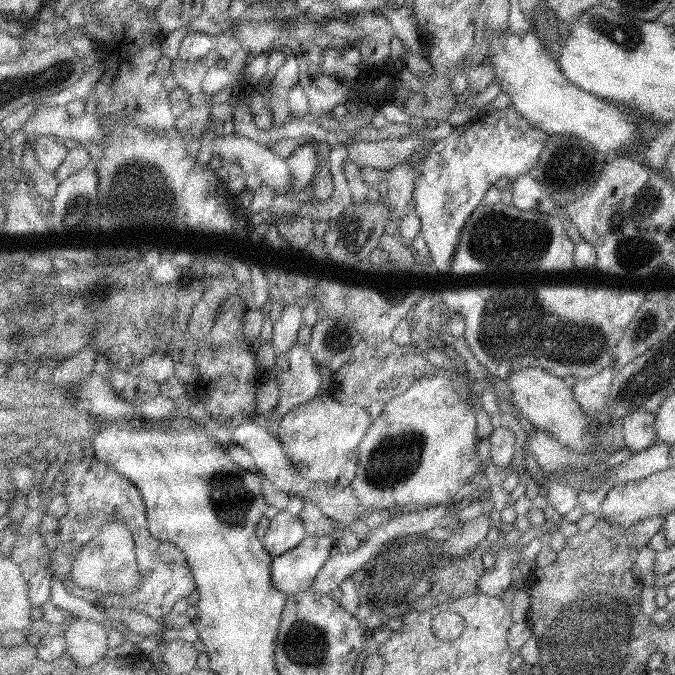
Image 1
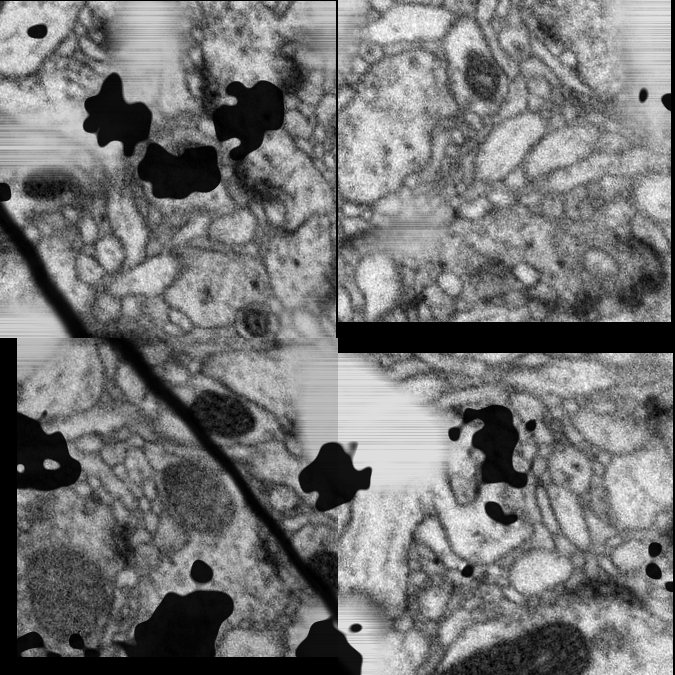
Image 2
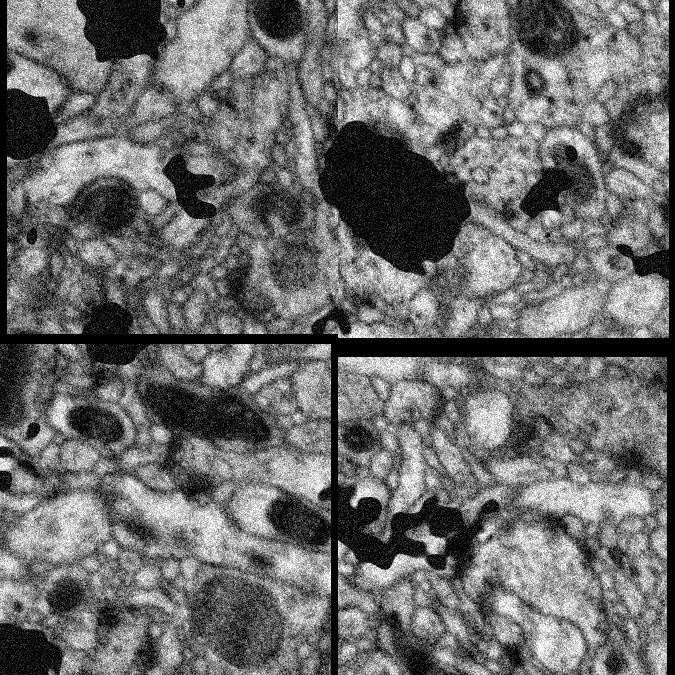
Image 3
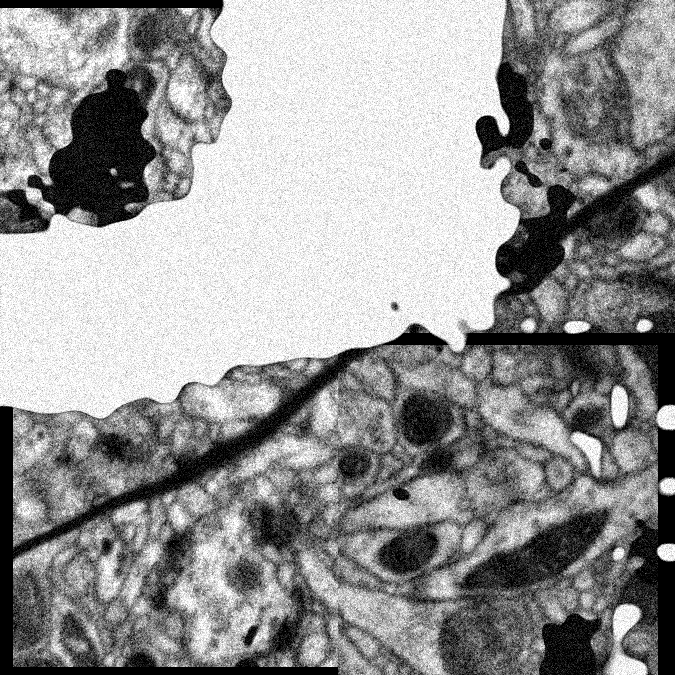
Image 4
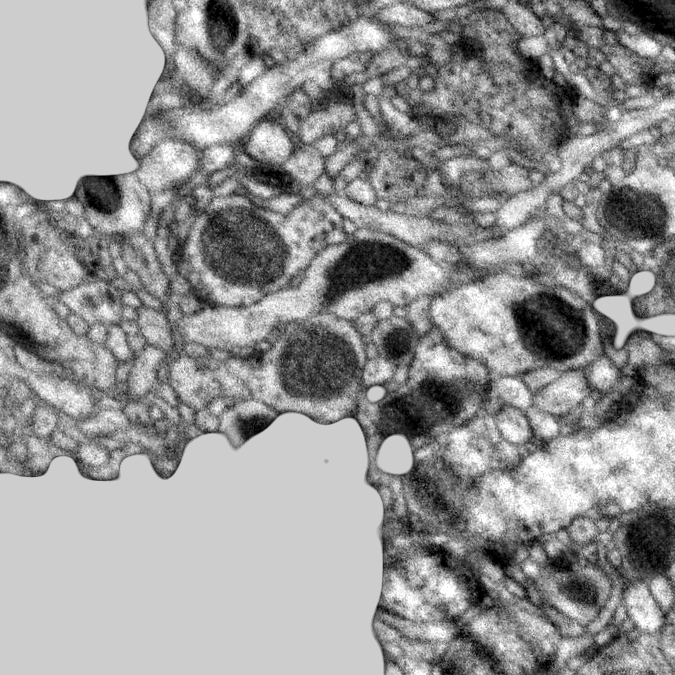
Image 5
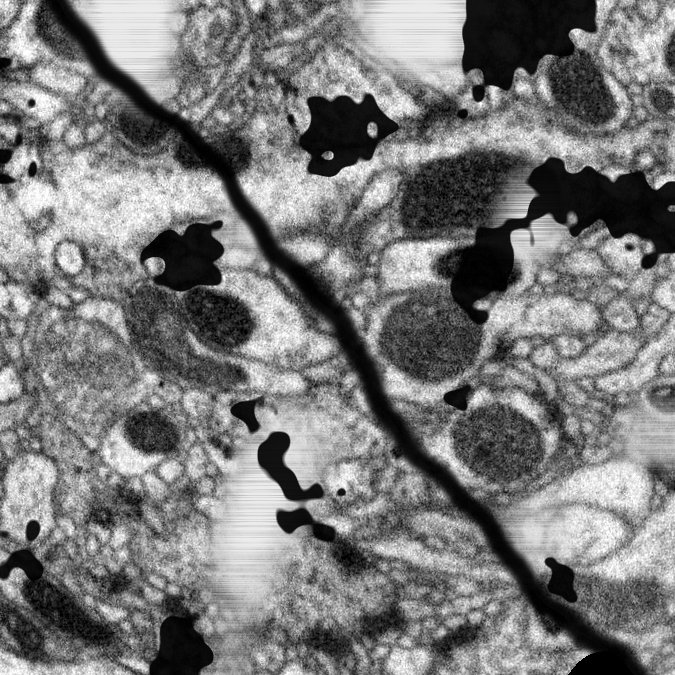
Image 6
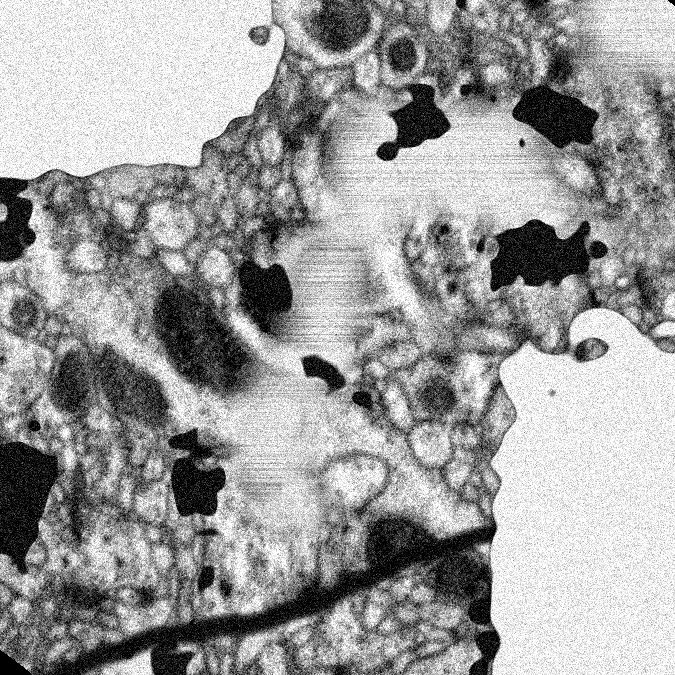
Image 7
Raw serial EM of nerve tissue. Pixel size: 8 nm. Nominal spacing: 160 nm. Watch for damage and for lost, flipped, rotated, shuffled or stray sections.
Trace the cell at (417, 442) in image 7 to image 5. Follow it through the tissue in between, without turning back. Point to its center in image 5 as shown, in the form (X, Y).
(514, 424)

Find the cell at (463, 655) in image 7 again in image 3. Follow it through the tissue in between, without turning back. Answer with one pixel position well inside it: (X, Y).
(68, 14)

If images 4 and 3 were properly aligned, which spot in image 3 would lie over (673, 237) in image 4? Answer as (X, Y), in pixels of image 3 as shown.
(45, 239)

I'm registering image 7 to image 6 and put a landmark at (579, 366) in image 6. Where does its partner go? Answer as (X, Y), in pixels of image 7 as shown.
(250, 158)

